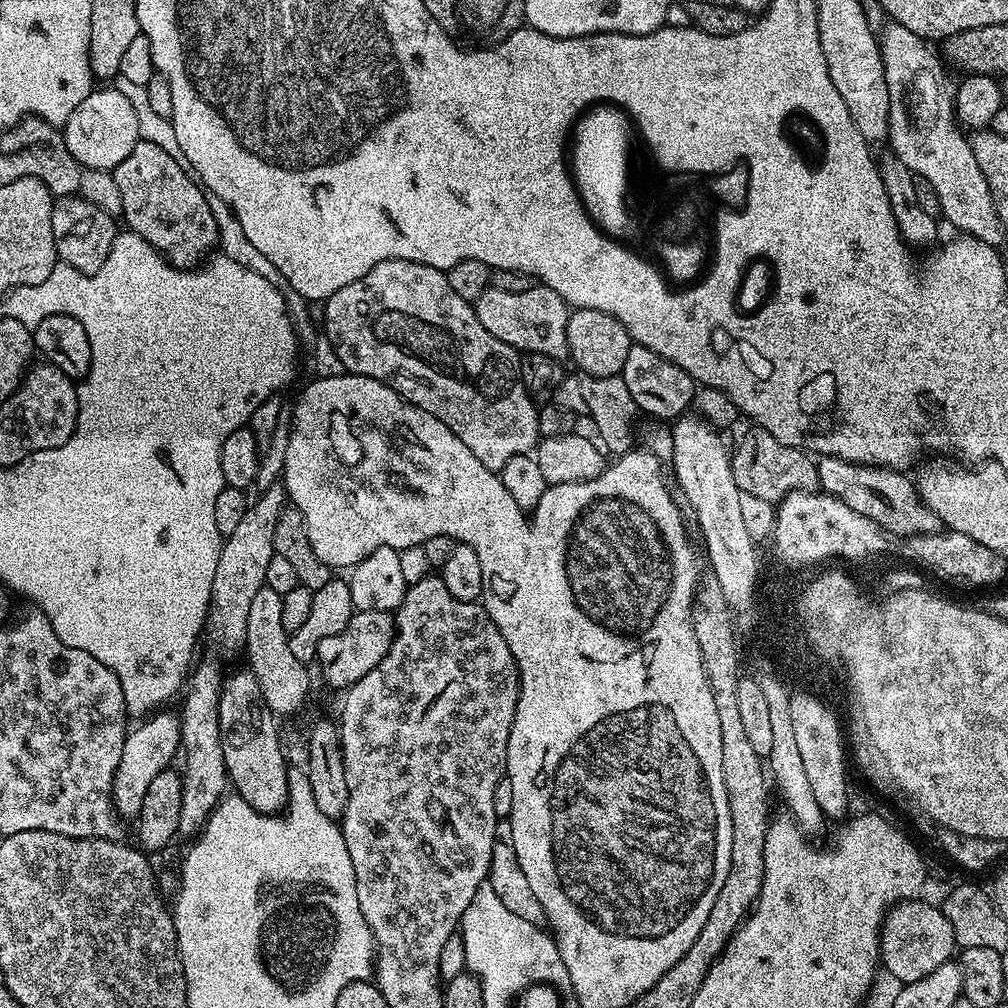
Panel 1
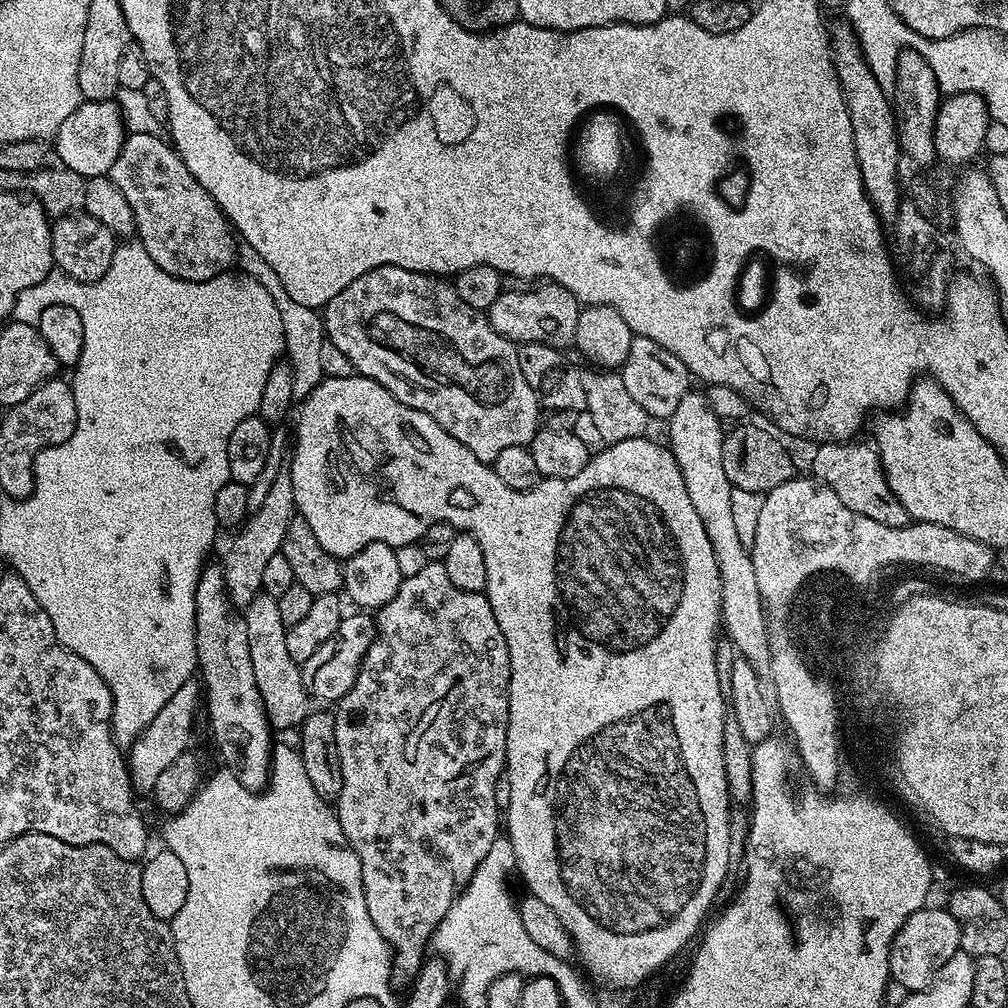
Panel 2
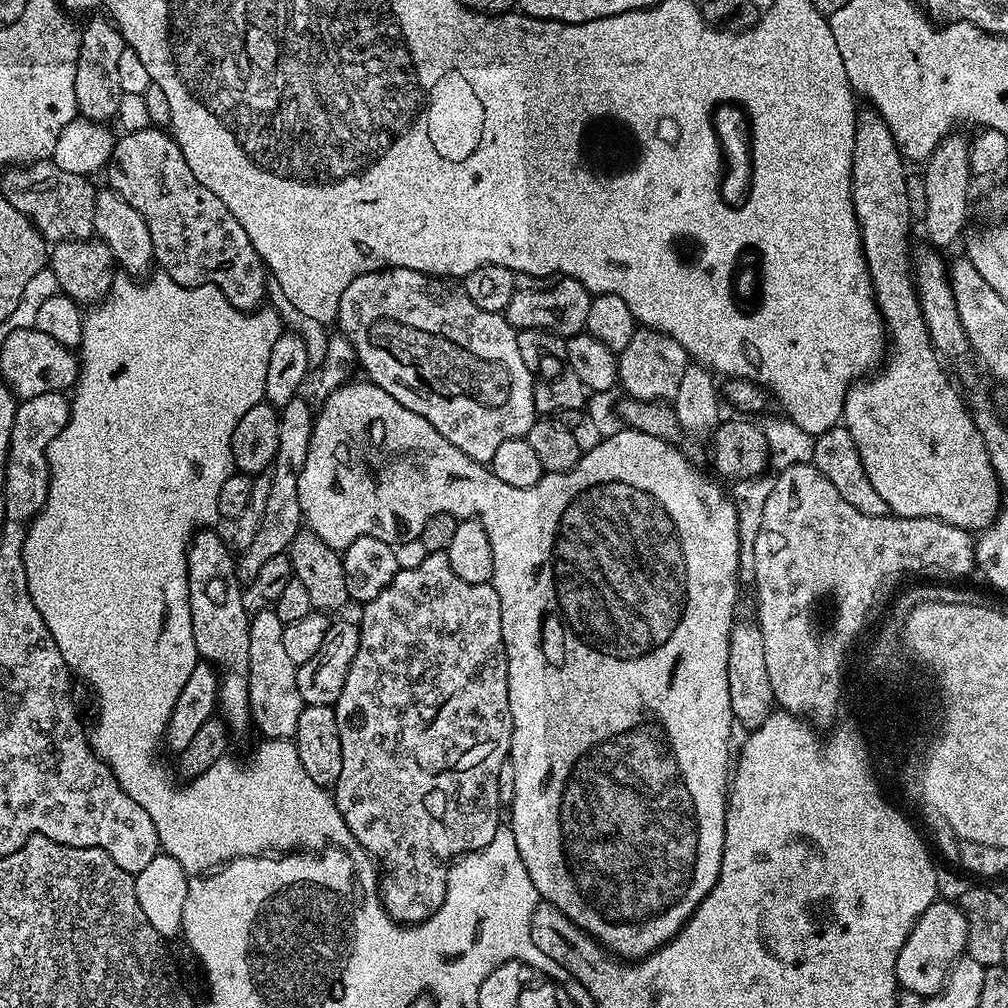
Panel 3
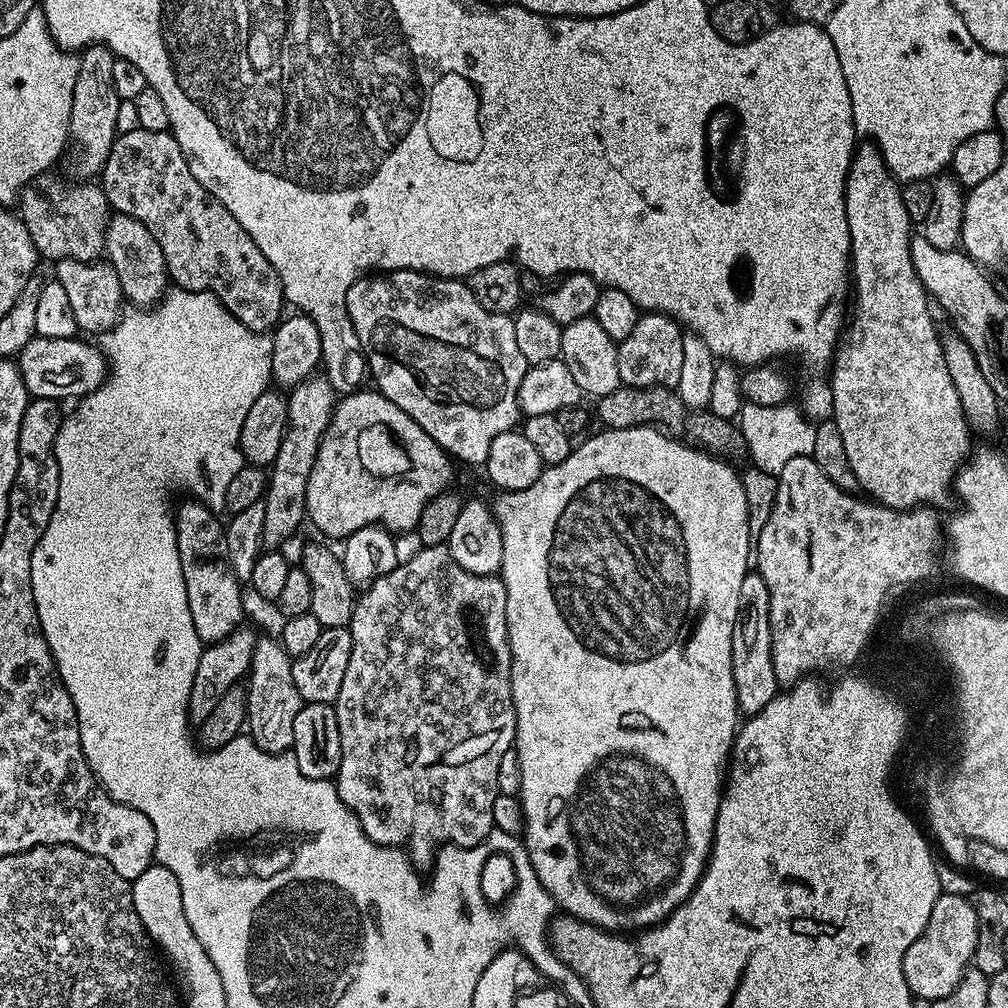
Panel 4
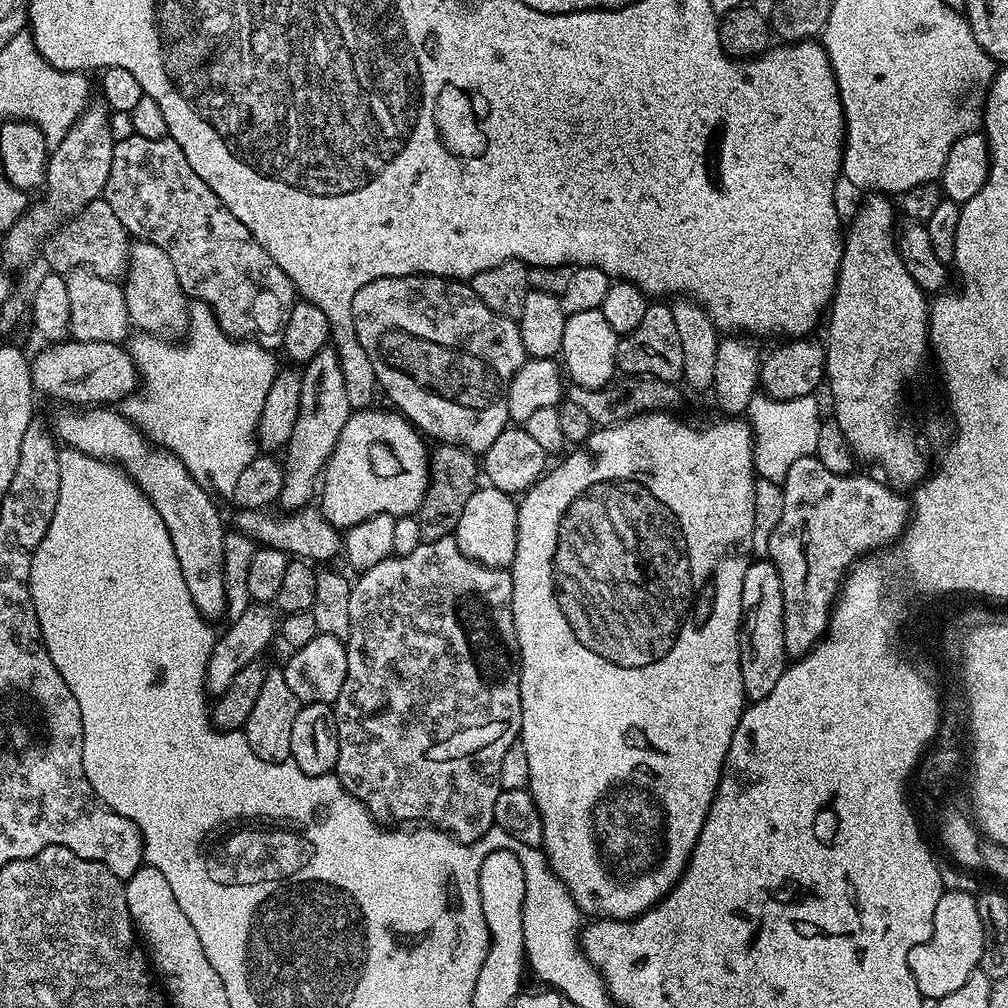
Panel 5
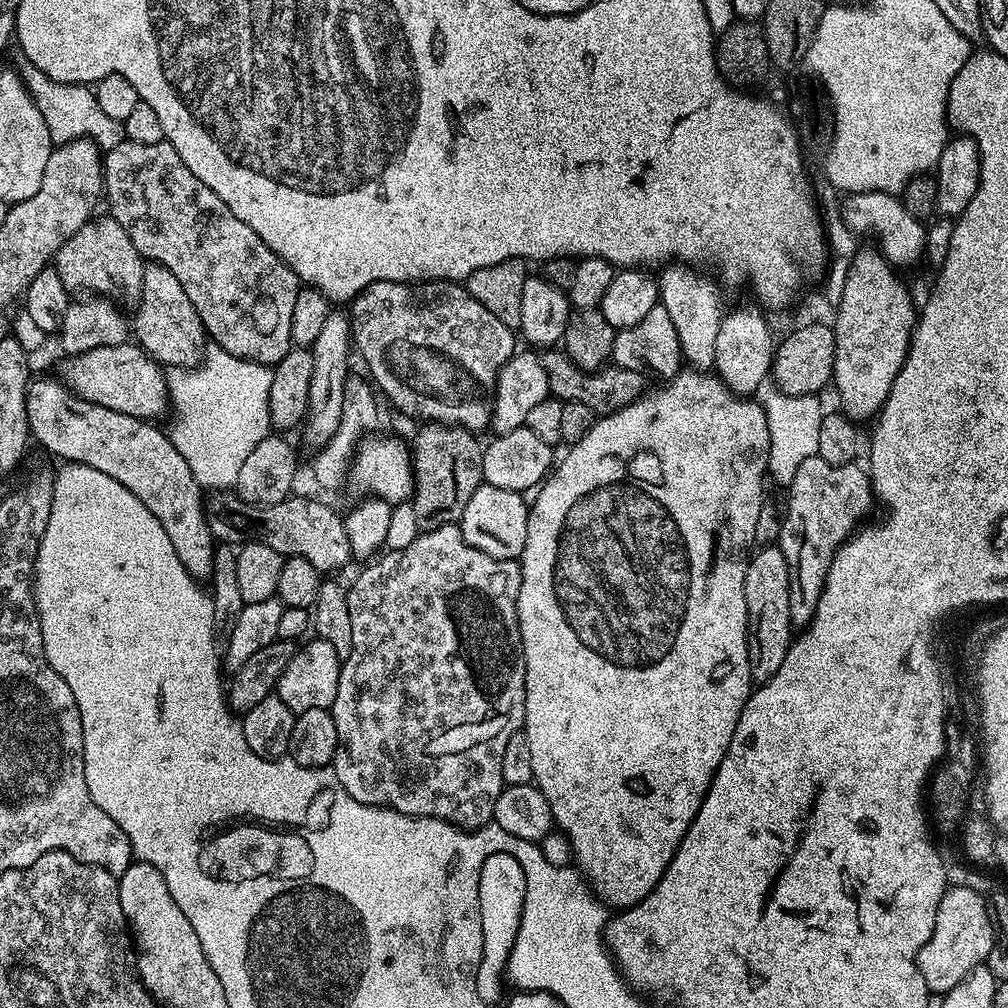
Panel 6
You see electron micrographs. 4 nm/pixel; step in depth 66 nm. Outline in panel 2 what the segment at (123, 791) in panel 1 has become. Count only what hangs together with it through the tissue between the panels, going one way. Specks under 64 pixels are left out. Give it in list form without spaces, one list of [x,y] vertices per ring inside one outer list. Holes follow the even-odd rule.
[[[199,679],[188,680],[178,690],[174,690],[174,695],[170,697],[170,702],[158,710],[158,715],[154,722],[146,730],[140,732],[139,736],[132,741],[126,752],[126,763],[128,774],[132,778],[133,789],[144,791],[144,794],[151,793],[154,782],[158,782],[158,774],[166,770],[166,766],[171,766],[174,758],[178,754],[189,751],[192,740],[192,727],[196,724],[196,715],[202,712],[202,684]]]

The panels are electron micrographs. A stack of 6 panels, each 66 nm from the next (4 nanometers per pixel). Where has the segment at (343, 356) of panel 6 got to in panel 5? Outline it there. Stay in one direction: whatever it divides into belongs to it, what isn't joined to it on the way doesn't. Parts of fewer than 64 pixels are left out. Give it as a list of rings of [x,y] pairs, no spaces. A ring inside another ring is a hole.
[[[326,346],[310,358],[308,364],[303,365],[301,373],[302,394],[298,398],[298,418],[294,421],[294,431],[290,433],[288,445],[282,449],[282,463],[284,465],[284,481],[278,501],[279,507],[284,512],[297,512],[299,508],[309,507],[313,503],[314,493],[318,488],[324,466],[328,463],[330,454],[338,442],[338,434],[342,432],[342,426],[352,415],[353,408],[350,406],[350,398],[346,398],[346,378],[340,365],[340,355],[335,347]]]

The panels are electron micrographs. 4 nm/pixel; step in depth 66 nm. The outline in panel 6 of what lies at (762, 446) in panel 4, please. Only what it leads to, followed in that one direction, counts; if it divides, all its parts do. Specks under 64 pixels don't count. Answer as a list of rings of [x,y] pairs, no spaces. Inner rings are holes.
[[[768,378],[756,388],[754,399],[757,404],[762,406],[770,431],[767,473],[771,479],[773,477],[778,483],[784,484],[783,486],[789,485],[797,474],[798,467],[802,466],[806,459],[819,455],[819,431],[824,406],[821,406],[820,398],[817,395],[805,398],[786,395]]]

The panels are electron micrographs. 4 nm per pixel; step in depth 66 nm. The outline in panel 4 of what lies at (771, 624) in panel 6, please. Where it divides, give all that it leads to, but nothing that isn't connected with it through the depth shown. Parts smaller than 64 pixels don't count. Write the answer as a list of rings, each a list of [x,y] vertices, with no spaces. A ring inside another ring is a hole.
[[[749,571],[746,578],[742,578],[742,594],[738,594],[740,609],[738,618],[734,622],[734,638],[732,639],[732,669],[734,670],[734,690],[736,691],[736,707],[745,717],[757,716],[778,695],[778,685],[774,674],[774,658],[772,657],[772,635],[768,611],[770,610],[770,590],[766,590],[766,582],[759,572]]]

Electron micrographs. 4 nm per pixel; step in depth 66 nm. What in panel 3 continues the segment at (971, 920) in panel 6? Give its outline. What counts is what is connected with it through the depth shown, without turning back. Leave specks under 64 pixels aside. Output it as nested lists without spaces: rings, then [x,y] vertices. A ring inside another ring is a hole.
[[[937,898],[914,922],[896,963],[896,983],[905,992],[922,997],[935,996],[945,987],[948,974],[957,960],[965,955],[968,927],[959,903]]]

